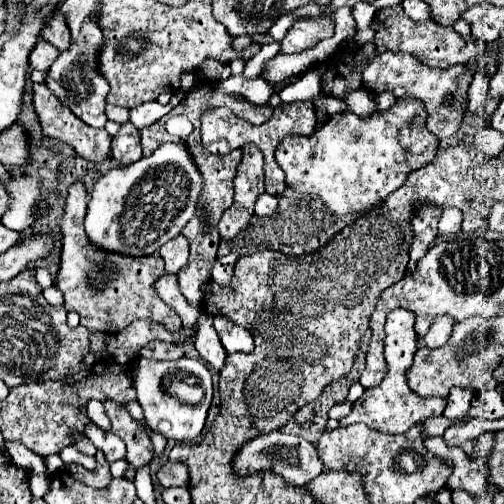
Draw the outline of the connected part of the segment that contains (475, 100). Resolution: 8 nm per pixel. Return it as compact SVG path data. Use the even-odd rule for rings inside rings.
M476 72L474 80L472 80L472 86L470 86L470 92L468 92L468 110L470 112L476 112L478 108L482 108L484 104L484 98L486 98L486 74L482 72Z

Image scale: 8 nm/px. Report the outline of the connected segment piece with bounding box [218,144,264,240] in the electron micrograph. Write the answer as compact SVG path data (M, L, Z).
M244 144L242 154L244 156L234 178L234 202L218 222L220 236L226 240L232 240L240 230L248 226L248 220L254 214L254 202L264 192L262 152L252 144Z

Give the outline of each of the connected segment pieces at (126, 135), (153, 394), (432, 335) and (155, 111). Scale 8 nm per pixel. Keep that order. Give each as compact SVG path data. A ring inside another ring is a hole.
M130 122L122 124L120 132L112 138L112 158L116 158L122 166L134 164L142 158L140 132Z
M138 358L134 362L132 368L132 376L134 376L134 388L138 392L138 404L144 410L146 422L154 432L160 432L166 438L172 438L176 442L186 442L186 440L196 440L204 428L206 422L206 414L212 402L212 376L208 372L208 368L200 362L200 360L192 360L192 358L180 358L176 362L168 362L168 360L146 360L146 358ZM176 372L184 372L184 374L192 374L198 378L198 384L204 388L204 398L202 404L196 406L186 406L184 402L180 402L178 398L174 398L172 394L168 394L164 390L164 378L172 376Z
M446 316L436 318L436 322L430 326L428 334L424 336L422 344L424 344L426 348L444 346L446 340L450 338L450 334L452 334L452 326L454 326L454 320L452 320L452 318L446 318Z
M182 90L176 92L170 102L166 106L158 104L158 102L146 102L146 104L140 104L136 108L130 110L130 122L136 126L136 128L144 128L144 126L150 126L152 122L164 118L174 106L178 106L182 100Z

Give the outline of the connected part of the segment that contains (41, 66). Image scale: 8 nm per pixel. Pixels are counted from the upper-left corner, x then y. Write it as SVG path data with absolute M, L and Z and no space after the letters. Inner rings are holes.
M40 38L40 42L34 46L32 54L30 54L30 64L34 70L40 72L48 72L48 66L52 66L52 62L60 56L60 50L56 50L52 44L48 44L46 40Z

